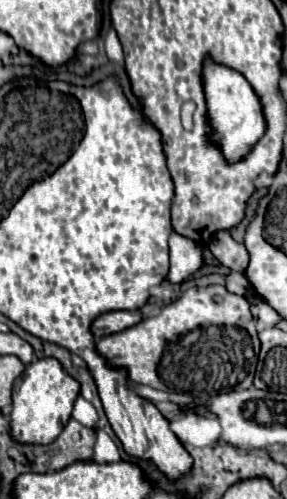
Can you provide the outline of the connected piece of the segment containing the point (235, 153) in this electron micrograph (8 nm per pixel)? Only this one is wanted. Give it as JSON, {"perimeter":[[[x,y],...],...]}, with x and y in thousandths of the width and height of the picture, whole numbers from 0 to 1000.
{"perimeter":[[[718,124],[711,128],[711,188],[718,188],[718,224],[739,253],[739,281],[753,281],[794,325],[850,317],[857,305],[913,277],[927,244],[913,232],[913,208],[864,160],[808,136]]]}

